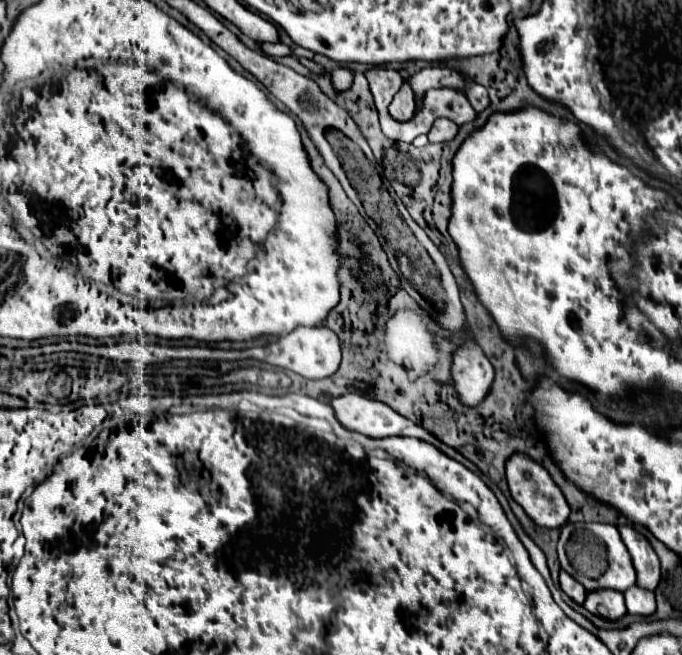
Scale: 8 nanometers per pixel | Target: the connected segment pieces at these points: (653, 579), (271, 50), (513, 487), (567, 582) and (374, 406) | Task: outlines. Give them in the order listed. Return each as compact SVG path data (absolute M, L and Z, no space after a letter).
M620 526L620 536L622 536L622 542L632 558L632 564L634 564L634 570L636 570L636 586L644 588L644 590L656 590L658 582L660 582L660 562L658 562L658 556L654 554L652 546L648 544L648 540L638 534L634 528L630 526Z
M278 42L278 44L262 44L260 48L262 48L262 52L268 54L268 56L292 56L292 54L294 54L294 52L292 52L286 44L282 44L282 42Z
M514 454L506 462L506 480L508 480L510 496L524 508L524 512L530 516L530 520L536 526L552 530L552 528L562 528L568 522L570 506L566 498L562 496L560 488L554 484L550 474L540 464L536 464L532 458L528 458L526 454Z
M564 570L560 572L560 588L576 602L576 604L584 604L586 600L586 592L584 592L584 586L580 586L574 578L570 578Z
M350 392L350 394L344 394L344 396L332 398L332 400L330 400L330 404L332 404L332 410L334 410L336 420L338 420L344 428L348 428L348 430L352 430L352 432L364 434L364 436L368 436L368 438L414 436L414 438L420 438L420 440L424 440L424 442L428 442L428 444L436 446L436 448L438 448L438 450L442 450L442 452L448 452L448 454L456 456L458 460L460 460L460 458L462 458L462 460L466 460L462 454L458 454L454 448L446 446L444 442L440 442L436 436L432 436L430 432L426 432L422 426L418 426L418 424L414 424L412 420L408 420L408 418L400 416L400 414L398 414L398 412L394 412L390 406L386 406L386 404L382 404L382 402L378 402L378 400L364 398L364 396L362 396L362 394L358 394L358 392Z

